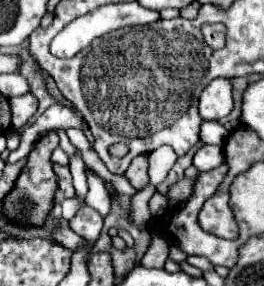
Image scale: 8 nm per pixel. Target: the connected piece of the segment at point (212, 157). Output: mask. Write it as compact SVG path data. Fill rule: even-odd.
M202 146L194 154L194 166L200 172L212 170L212 168L220 166L222 162L224 162L224 152L222 152L222 148L216 148L216 146Z

